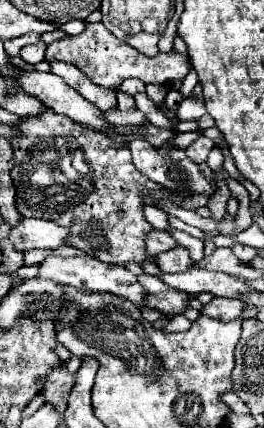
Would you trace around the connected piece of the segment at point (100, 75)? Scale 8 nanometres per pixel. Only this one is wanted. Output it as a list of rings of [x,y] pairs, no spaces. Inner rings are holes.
[[[103,22],[87,24],[85,32],[79,36],[71,36],[65,40],[57,40],[47,46],[45,60],[63,60],[75,64],[79,70],[83,70],[95,84],[105,88],[117,88],[127,78],[137,78],[145,84],[169,84],[173,80],[183,80],[189,72],[189,62],[179,52],[159,52],[153,58],[147,58],[145,54],[139,54],[139,50],[127,46],[127,42],[121,42],[115,38]]]

